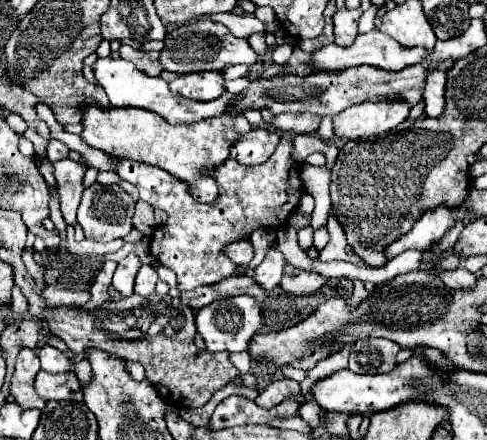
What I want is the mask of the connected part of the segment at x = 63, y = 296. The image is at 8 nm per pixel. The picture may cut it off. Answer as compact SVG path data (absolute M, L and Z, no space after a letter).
M47 286L47 294L43 294L49 306L67 306L67 304L75 304L77 308L83 306L89 300L89 292L73 292L73 290L65 290L65 288L55 288L55 286Z

